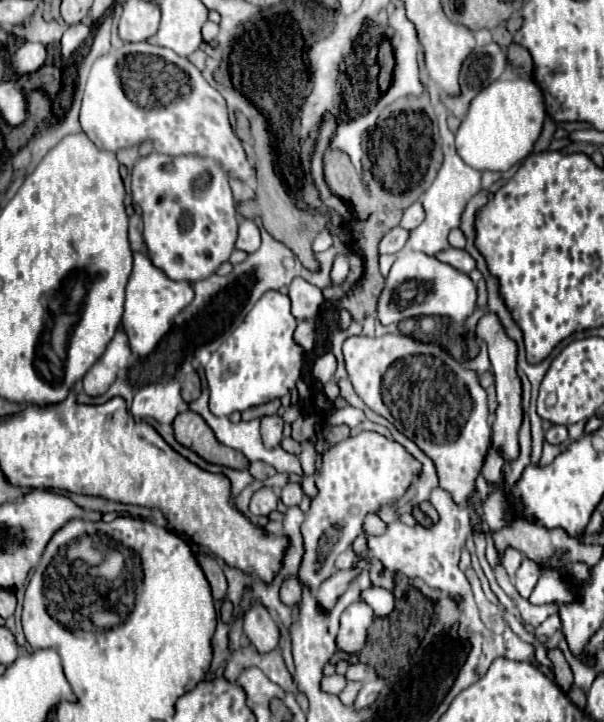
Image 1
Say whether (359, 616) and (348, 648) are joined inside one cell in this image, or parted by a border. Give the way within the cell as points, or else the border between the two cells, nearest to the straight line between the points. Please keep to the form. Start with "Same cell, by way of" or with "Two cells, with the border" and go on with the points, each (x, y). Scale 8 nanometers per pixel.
Same cell, by way of (349, 647)

